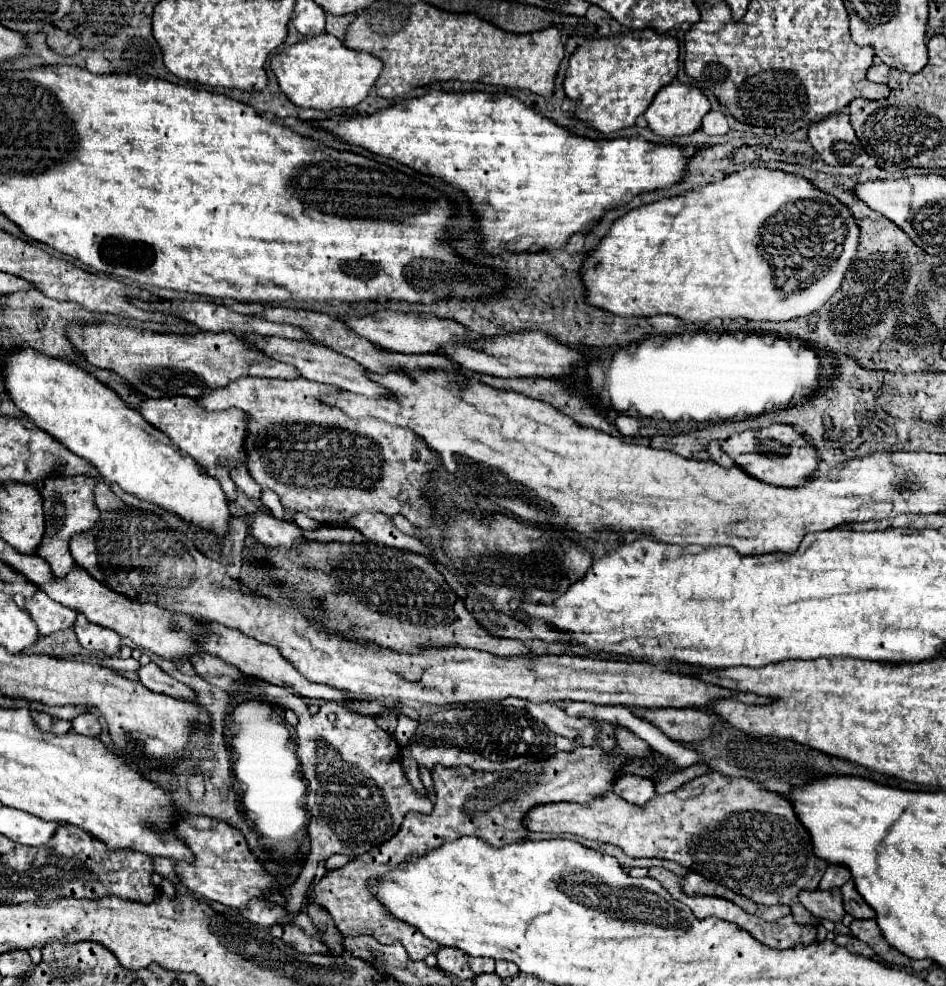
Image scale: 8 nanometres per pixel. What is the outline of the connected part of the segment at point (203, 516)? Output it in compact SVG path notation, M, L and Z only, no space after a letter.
M23 349L15 351L11 357L5 359L3 365L5 373L5 387L9 397L15 401L15 405L31 417L37 427L53 435L57 441L61 441L69 451L91 463L101 479L105 483L115 483L119 485L125 493L149 501L163 511L169 511L177 517L181 517L185 523L201 529L213 531L221 541L225 541L229 533L229 521L231 521L231 511L229 511L229 499L223 493L219 481L207 473L201 473L201 465L197 465L195 459L191 459L187 453L183 453L171 439L161 433L157 427L147 423L141 413L133 407L129 407L113 389L91 377L89 373L83 373L77 365L63 361L63 359L53 359L47 355L41 355L33 349Z

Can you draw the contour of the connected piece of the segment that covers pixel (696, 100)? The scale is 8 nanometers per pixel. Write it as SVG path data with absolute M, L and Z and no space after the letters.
M673 81L657 91L653 103L645 111L645 119L657 135L689 135L701 127L701 119L709 109L711 103L701 89Z

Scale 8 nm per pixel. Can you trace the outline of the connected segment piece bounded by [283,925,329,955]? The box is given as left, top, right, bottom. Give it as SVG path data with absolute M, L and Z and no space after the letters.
M287 925L285 927L285 933L283 933L283 943L285 945L291 945L293 949L305 953L305 955L311 955L311 953L329 953L329 947L321 941L315 941L311 937L307 937L301 929L293 927L293 925Z

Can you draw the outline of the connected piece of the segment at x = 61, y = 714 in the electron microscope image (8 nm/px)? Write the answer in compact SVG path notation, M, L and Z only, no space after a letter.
M45 707L45 711L49 713L49 715L53 715L53 717L57 717L57 719L65 719L65 721L71 721L71 719L75 719L79 713L83 713L83 711L87 711L85 707Z

